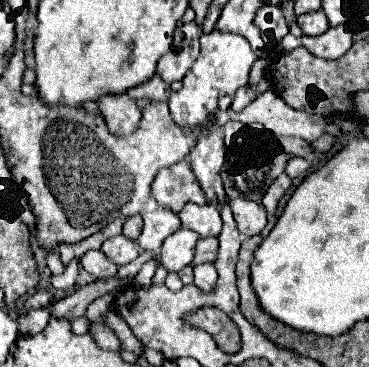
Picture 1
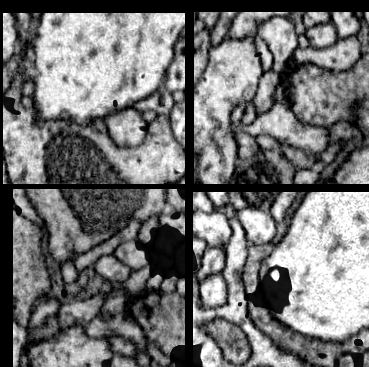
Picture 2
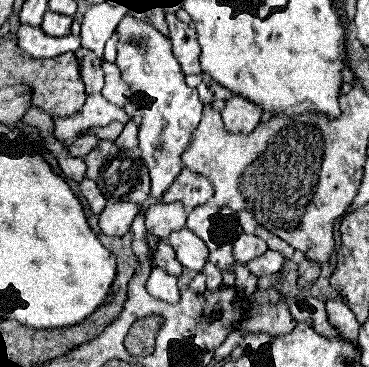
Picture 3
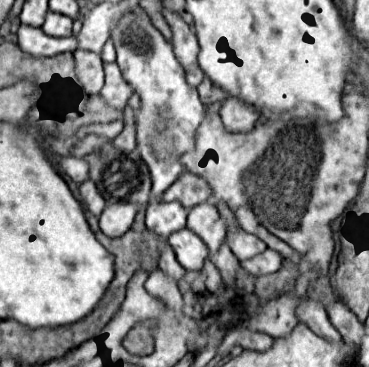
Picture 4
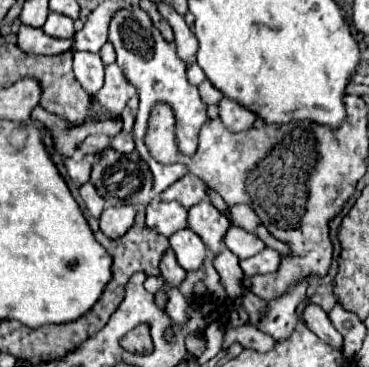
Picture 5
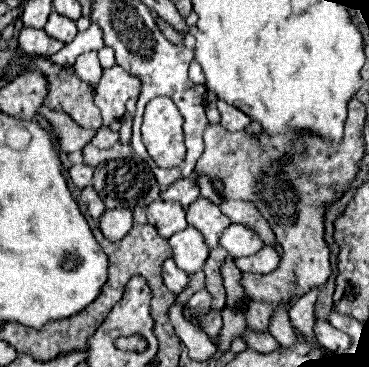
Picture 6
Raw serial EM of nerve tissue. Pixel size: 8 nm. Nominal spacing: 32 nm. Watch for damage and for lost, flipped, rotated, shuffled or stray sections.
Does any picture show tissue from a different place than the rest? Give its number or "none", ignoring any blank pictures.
none

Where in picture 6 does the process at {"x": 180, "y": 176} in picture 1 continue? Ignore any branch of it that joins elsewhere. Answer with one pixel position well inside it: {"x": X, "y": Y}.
{"x": 186, "y": 192}

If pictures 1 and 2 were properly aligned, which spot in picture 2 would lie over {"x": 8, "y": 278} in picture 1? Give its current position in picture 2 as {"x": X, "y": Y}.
{"x": 21, "y": 283}

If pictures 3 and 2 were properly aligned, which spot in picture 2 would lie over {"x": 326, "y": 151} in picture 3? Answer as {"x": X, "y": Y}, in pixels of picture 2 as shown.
{"x": 44, "y": 164}

